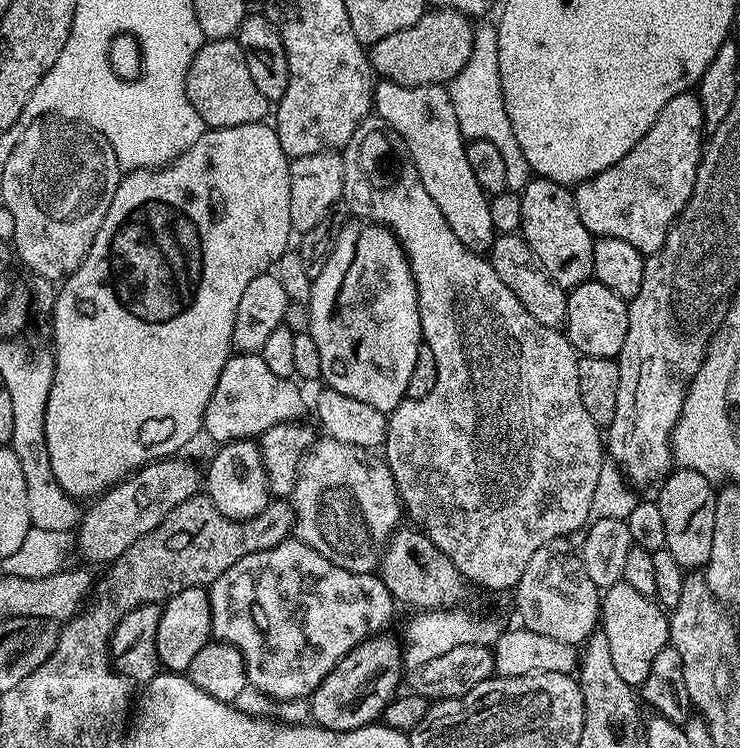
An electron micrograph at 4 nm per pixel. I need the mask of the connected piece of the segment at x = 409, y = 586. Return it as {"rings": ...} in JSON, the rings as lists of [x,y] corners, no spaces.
{"rings":[[[397,527],[382,553],[378,564],[378,575],[384,581],[386,590],[390,590],[393,601],[409,604],[412,610],[423,608],[456,608],[465,603],[464,595],[470,591],[464,575],[429,542],[423,531],[415,527]]]}

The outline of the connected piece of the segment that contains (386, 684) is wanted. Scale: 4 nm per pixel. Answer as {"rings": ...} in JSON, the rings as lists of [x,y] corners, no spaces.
{"rings":[[[377,634],[362,641],[350,654],[346,654],[326,674],[310,697],[311,721],[320,728],[335,732],[349,732],[381,719],[384,707],[397,695],[396,686],[402,682],[401,645],[388,634]]]}

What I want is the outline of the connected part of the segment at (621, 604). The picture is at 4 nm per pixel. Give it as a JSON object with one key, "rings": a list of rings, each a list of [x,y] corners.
{"rings":[[[621,582],[603,589],[598,624],[606,634],[606,642],[610,642],[610,659],[622,682],[643,685],[650,666],[654,666],[654,654],[669,647],[668,617],[669,613],[653,597],[638,594],[634,586]]]}

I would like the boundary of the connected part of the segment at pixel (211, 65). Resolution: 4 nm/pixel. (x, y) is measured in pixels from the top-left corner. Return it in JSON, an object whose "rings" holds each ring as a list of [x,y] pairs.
{"rings":[[[234,38],[209,40],[200,47],[188,71],[186,94],[208,128],[259,124],[270,112],[270,102],[258,94],[258,86],[254,86],[254,78],[250,78],[246,67],[246,54]]]}

